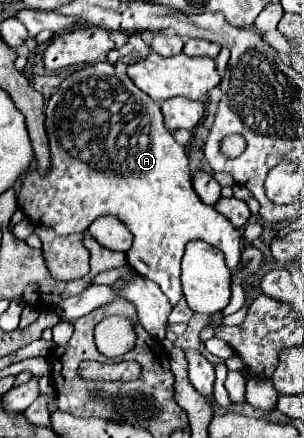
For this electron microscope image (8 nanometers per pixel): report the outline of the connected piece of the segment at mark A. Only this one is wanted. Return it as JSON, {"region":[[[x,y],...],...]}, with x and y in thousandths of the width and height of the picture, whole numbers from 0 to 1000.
{"region":[[[316,142],[303,151],[283,151],[243,169],[230,169],[191,201],[191,210],[158,228],[151,237],[151,306],[158,306],[158,324],[164,324],[164,356],[171,356],[171,374],[164,374],[164,388],[151,397],[132,397],[125,384],[118,388],[92,388],[79,402],[72,402],[72,429],[66,429],[66,443],[59,443],[59,470],[66,479],[112,507],[112,511],[158,511],[164,521],[178,521],[197,539],[224,539],[224,534],[263,534],[276,530],[316,498],[329,493],[382,493],[395,498],[421,525],[441,534],[441,557],[434,566],[421,571],[421,603],[474,635],[513,644],[526,653],[526,662],[546,671],[546,680],[559,685],[559,694],[579,694],[592,680],[599,680],[599,653],[592,653],[592,598],[599,598],[599,584],[605,584],[605,571],[612,571],[612,557],[632,553],[632,548],[664,548],[704,566],[717,566],[730,580],[737,580],[737,598],[757,616],[770,616],[789,598],[789,530],[737,498],[724,493],[724,484],[711,484],[704,470],[684,470],[671,466],[651,443],[638,438],[632,429],[632,393],[618,384],[618,361],[612,361],[612,347],[605,338],[572,320],[572,311],[546,297],[539,279],[533,279],[533,256],[526,256],[526,237],[507,233],[487,215],[474,215],[467,205],[447,210],[447,196],[441,187],[414,174],[414,169],[388,169],[375,160],[375,151],[362,142]]]}

